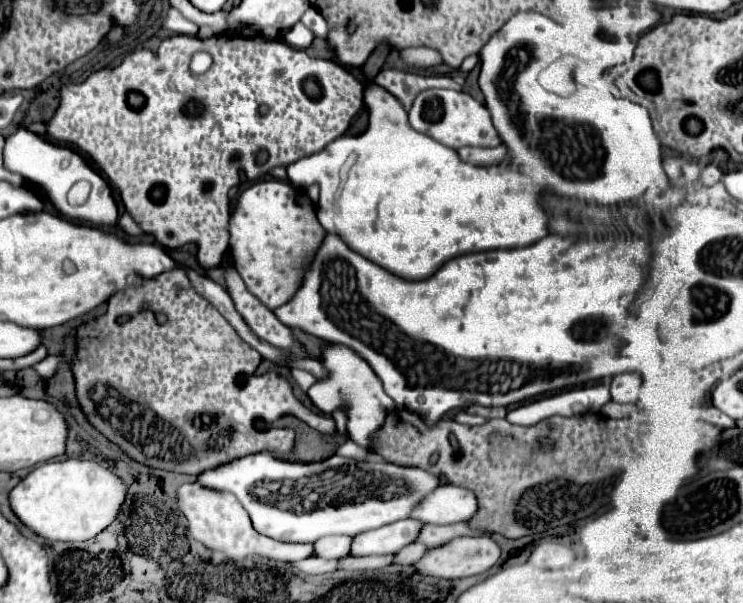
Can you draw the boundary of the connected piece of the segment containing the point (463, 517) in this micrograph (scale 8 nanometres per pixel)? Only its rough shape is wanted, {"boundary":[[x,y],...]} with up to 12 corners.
{"boundary":[[445,484],[413,518],[425,524],[467,522],[479,510],[475,492]]}

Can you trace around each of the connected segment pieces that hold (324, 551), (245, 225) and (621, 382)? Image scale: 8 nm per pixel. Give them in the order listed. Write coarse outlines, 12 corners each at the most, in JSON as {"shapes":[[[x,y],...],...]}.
{"shapes":[[[325,536],[315,542],[315,556],[347,556],[353,536]],[[249,186],[231,256],[269,310],[287,304],[325,240],[305,190]],[[617,374],[611,382],[613,402],[635,402],[641,376]]]}

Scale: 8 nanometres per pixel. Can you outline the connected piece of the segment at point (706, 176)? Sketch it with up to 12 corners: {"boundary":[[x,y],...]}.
{"boundary":[[709,164],[701,170],[699,182],[713,186],[721,180],[721,170]]}

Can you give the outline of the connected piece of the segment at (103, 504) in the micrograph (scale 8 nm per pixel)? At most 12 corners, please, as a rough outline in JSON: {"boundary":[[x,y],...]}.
{"boundary":[[95,460],[35,468],[11,508],[47,540],[91,540],[127,484]]}

